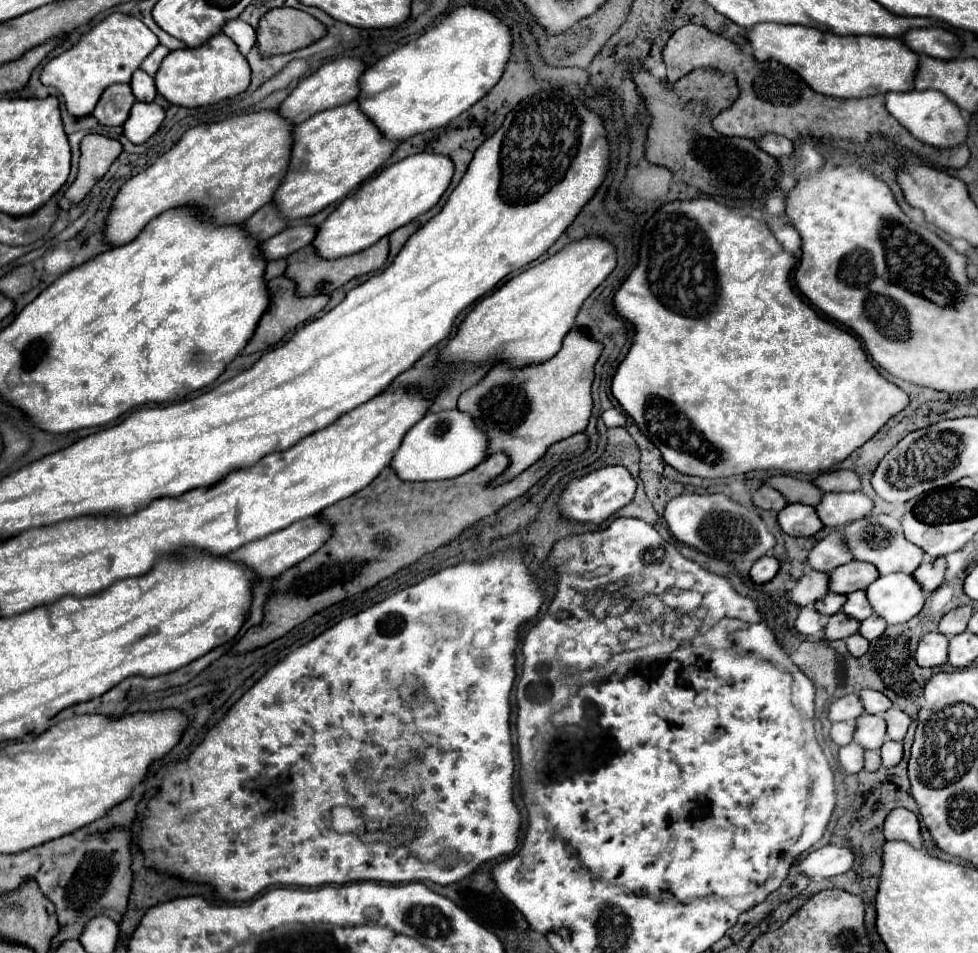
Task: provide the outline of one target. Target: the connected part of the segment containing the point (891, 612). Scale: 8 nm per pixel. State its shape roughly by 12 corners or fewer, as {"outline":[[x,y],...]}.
{"outline":[[905,573],[877,577],[865,593],[887,625],[923,609],[925,591]]}

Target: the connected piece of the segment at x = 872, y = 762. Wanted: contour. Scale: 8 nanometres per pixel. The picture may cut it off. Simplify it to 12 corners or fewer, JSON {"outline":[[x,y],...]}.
{"outline":[[865,751],[865,771],[881,767],[879,751]]}

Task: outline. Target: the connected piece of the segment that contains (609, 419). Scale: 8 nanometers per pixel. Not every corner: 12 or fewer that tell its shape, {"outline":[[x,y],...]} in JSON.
{"outline":[[615,407],[603,411],[605,427],[625,427],[625,415]]}

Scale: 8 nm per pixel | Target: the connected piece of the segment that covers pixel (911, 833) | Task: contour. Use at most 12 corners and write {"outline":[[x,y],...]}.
{"outline":[[893,809],[885,839],[921,847],[919,821],[909,809]]}

